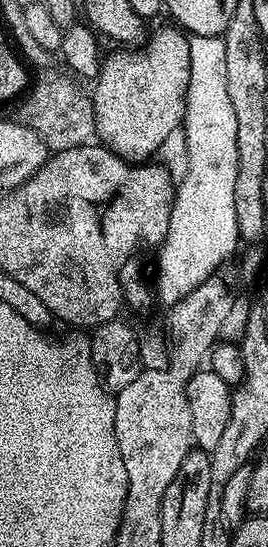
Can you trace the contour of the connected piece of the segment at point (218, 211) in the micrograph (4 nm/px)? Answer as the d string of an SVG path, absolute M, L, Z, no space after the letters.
M191 36L189 39L187 115L183 117L181 128L184 133L187 131L187 169L183 172L183 181L178 181L167 237L158 249L157 300L165 306L178 303L211 275L218 273L222 264L234 254L235 247L241 244L233 207L233 189L237 183L237 117L229 99L229 82L225 79L223 36Z

